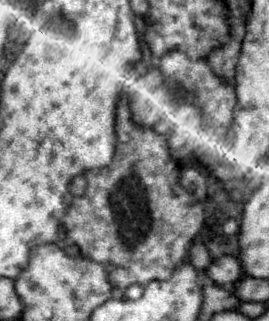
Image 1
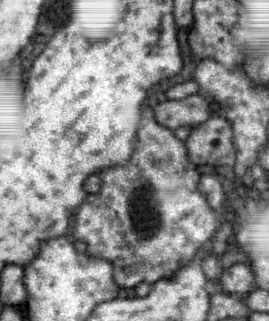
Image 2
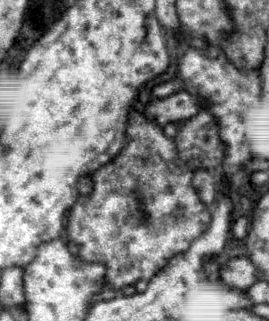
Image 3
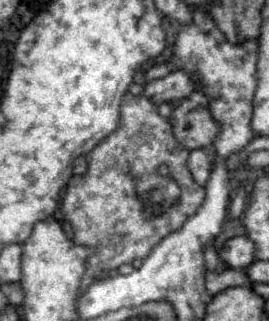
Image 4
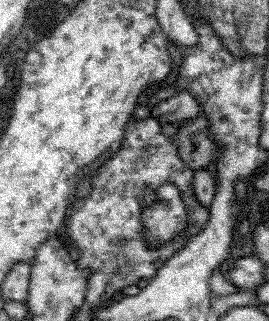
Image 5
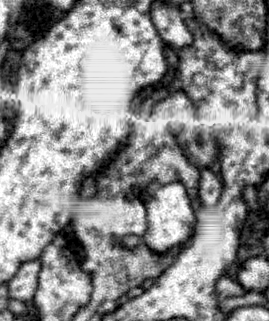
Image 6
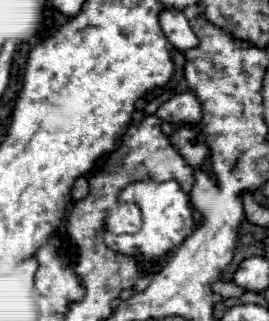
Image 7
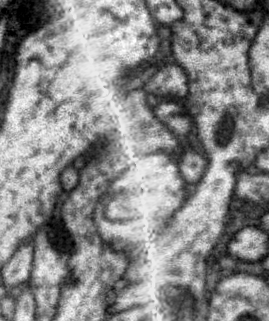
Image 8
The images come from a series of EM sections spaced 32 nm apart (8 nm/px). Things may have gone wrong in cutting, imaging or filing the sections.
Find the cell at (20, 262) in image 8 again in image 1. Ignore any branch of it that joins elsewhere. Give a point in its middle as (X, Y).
(5, 305)

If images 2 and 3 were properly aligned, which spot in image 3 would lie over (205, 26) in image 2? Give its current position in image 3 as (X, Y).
(188, 21)

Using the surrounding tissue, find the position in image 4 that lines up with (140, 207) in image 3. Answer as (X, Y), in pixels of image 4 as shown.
(135, 186)

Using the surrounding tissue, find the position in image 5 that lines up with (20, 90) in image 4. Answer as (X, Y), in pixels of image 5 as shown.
(25, 111)

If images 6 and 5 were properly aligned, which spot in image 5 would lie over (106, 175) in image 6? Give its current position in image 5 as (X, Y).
(100, 175)

